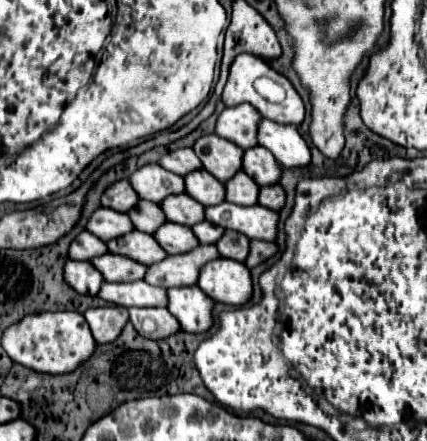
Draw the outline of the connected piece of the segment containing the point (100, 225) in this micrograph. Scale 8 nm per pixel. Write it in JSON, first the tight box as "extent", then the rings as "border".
{"extent":[86,206,134,240],"border":[[[100,206],[88,218],[86,230],[92,232],[94,236],[98,236],[100,240],[112,240],[114,236],[122,236],[126,232],[132,232],[134,224],[130,224],[130,218],[126,214]]]}

